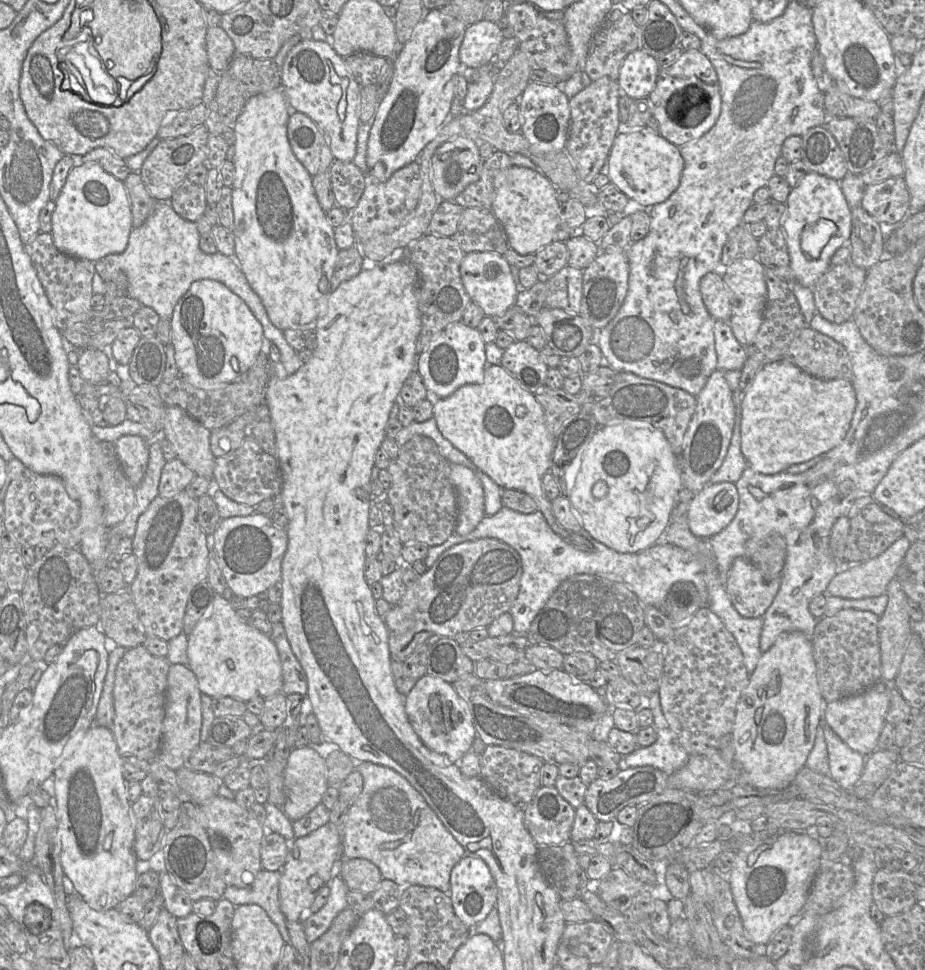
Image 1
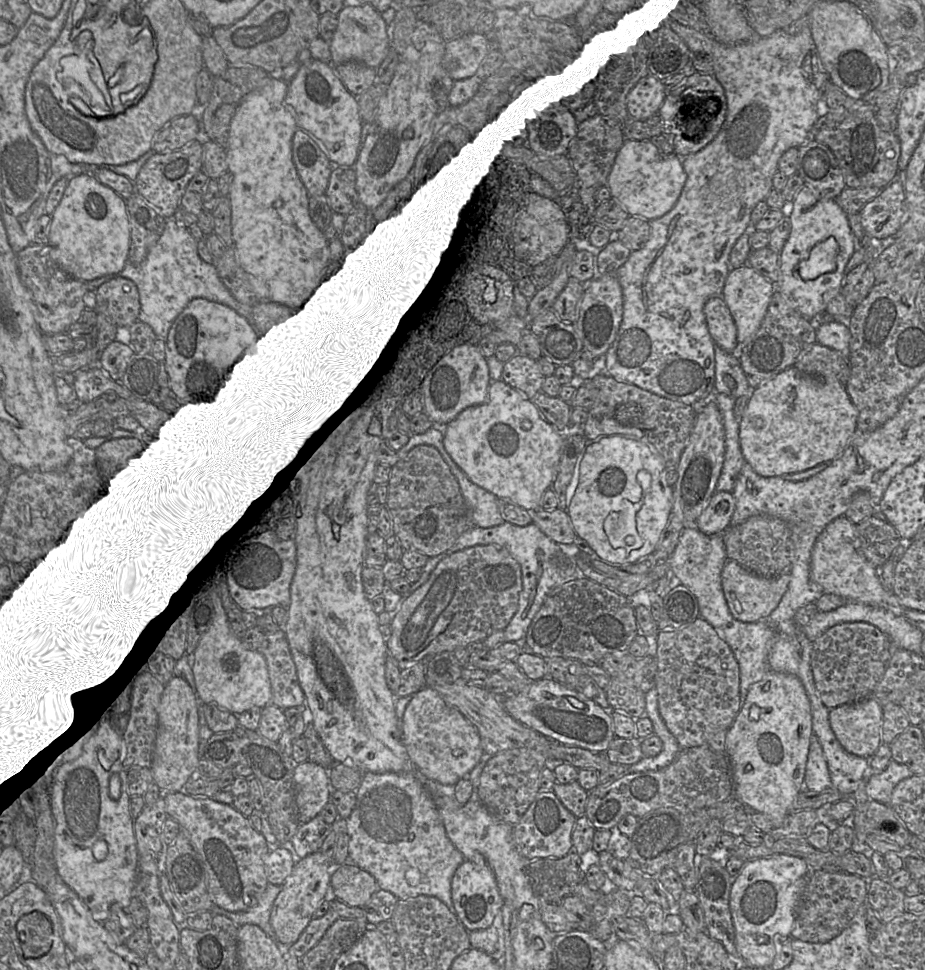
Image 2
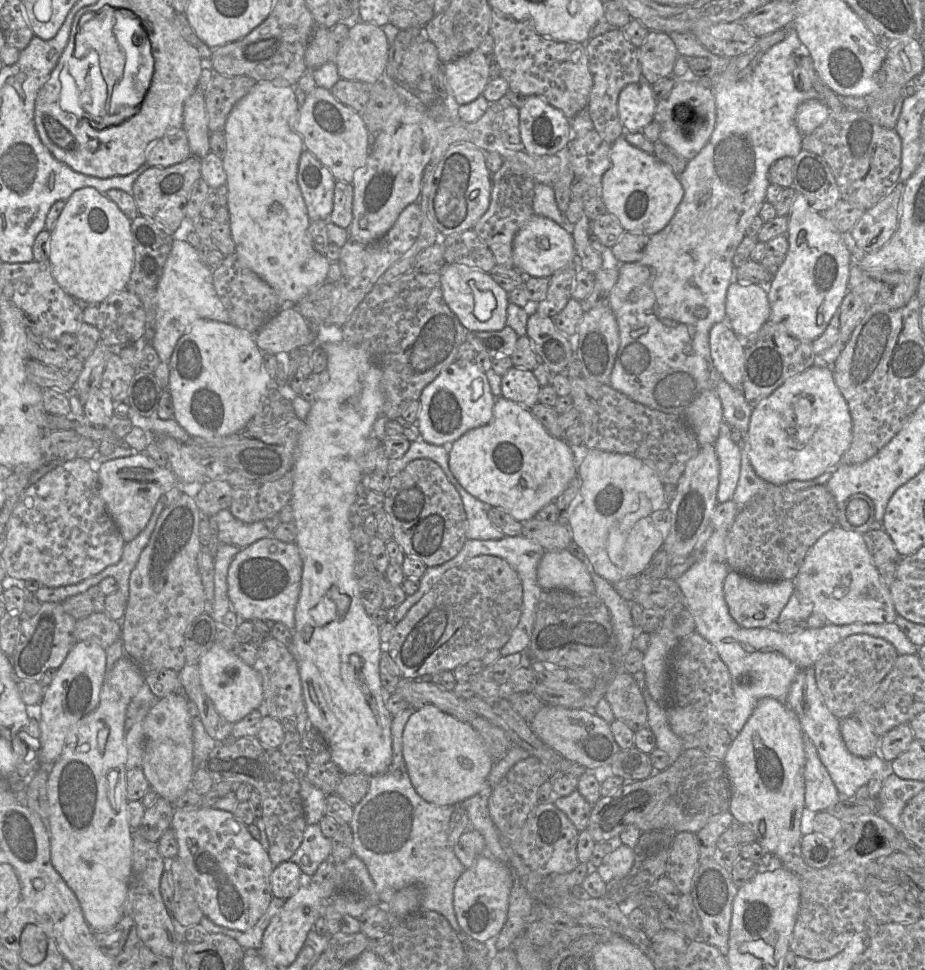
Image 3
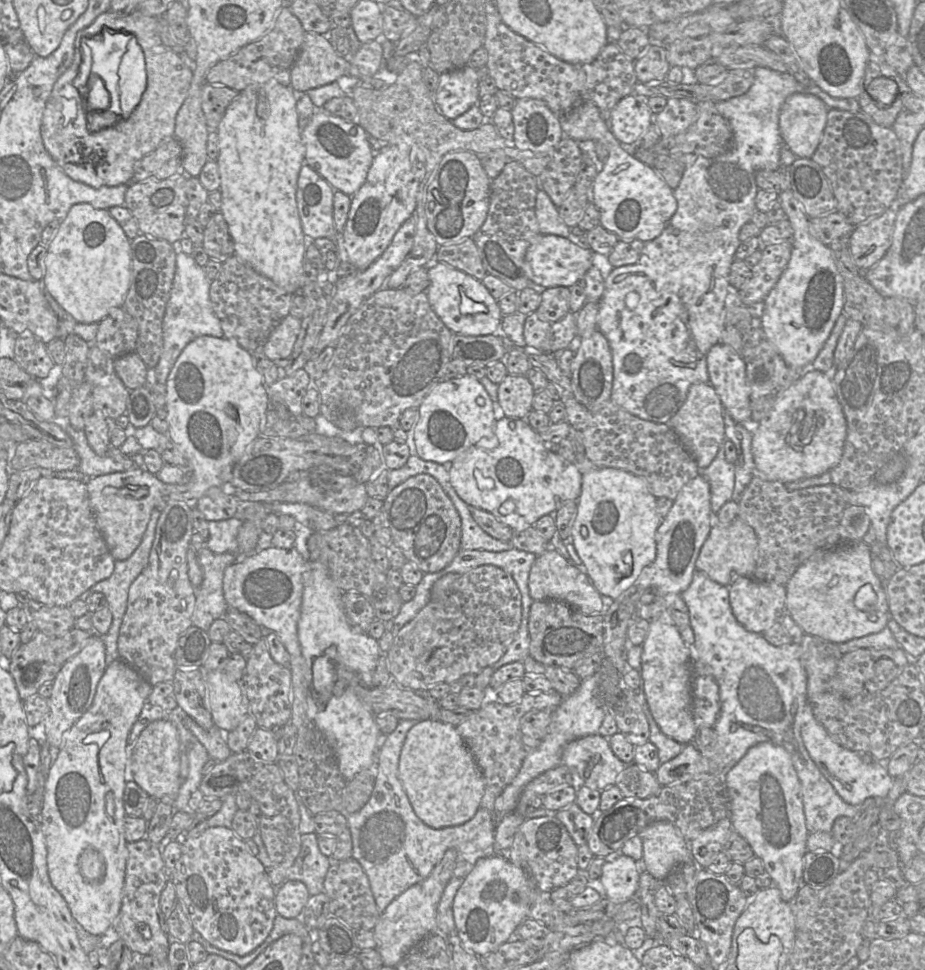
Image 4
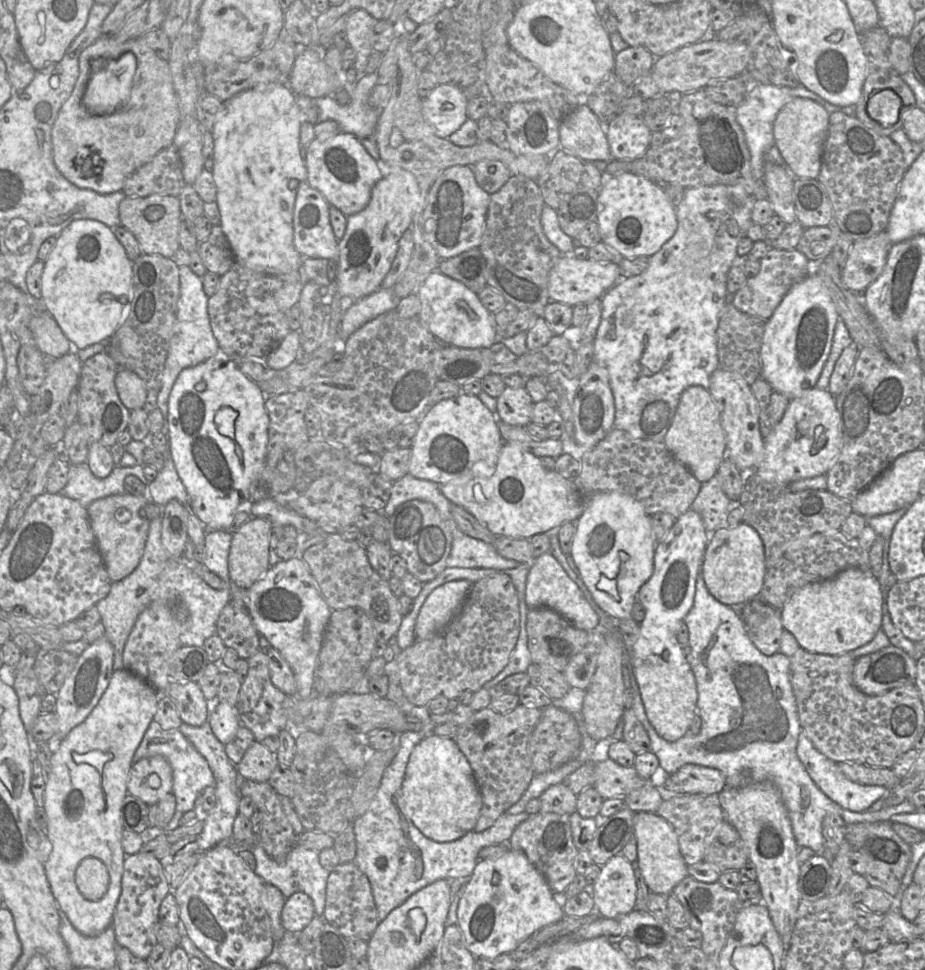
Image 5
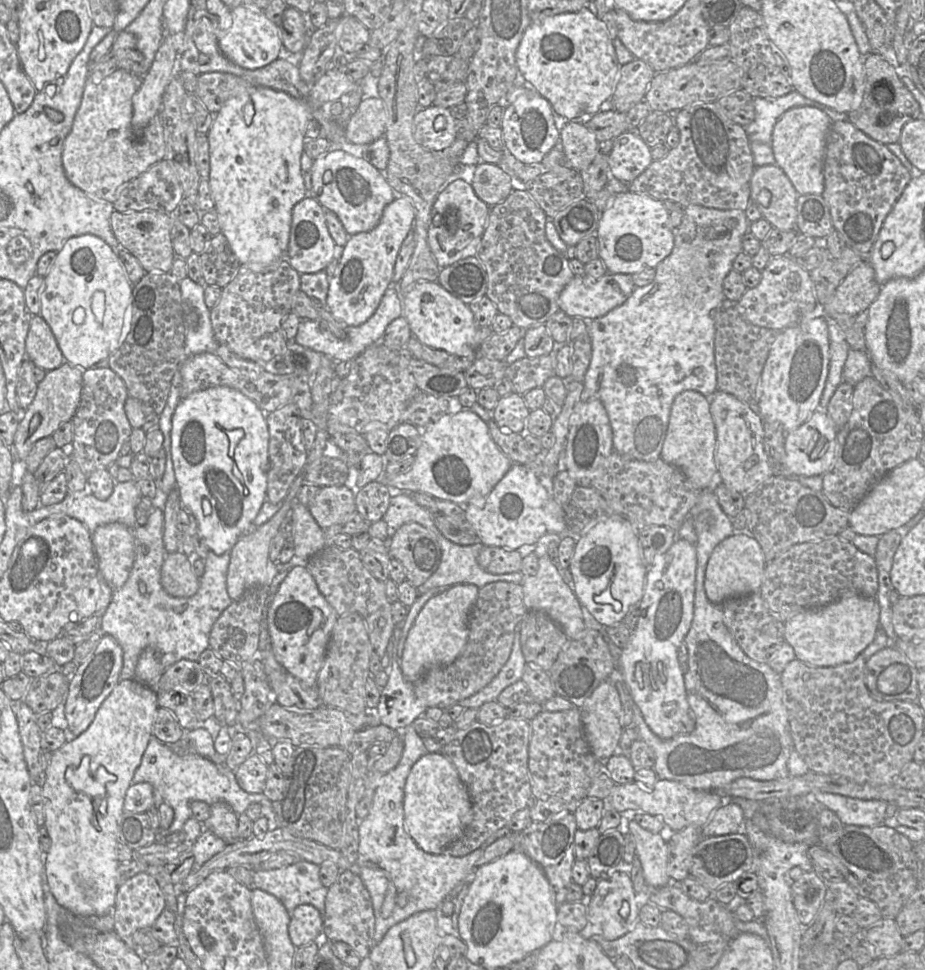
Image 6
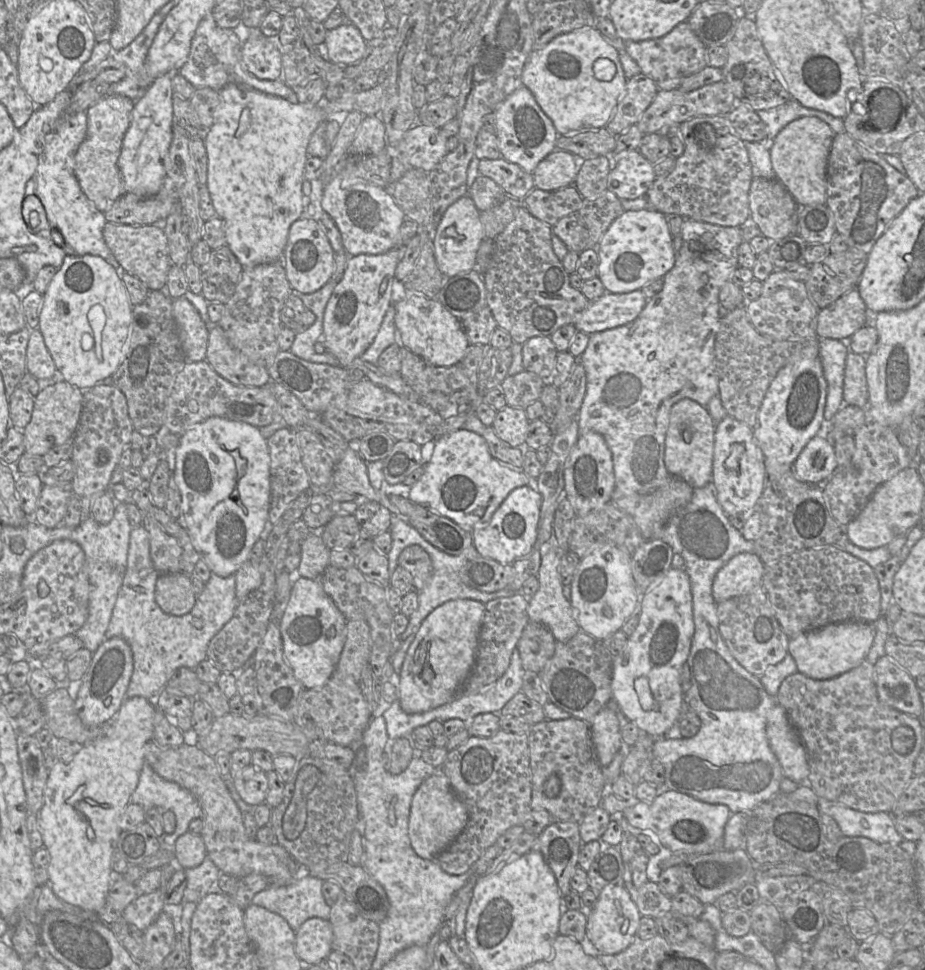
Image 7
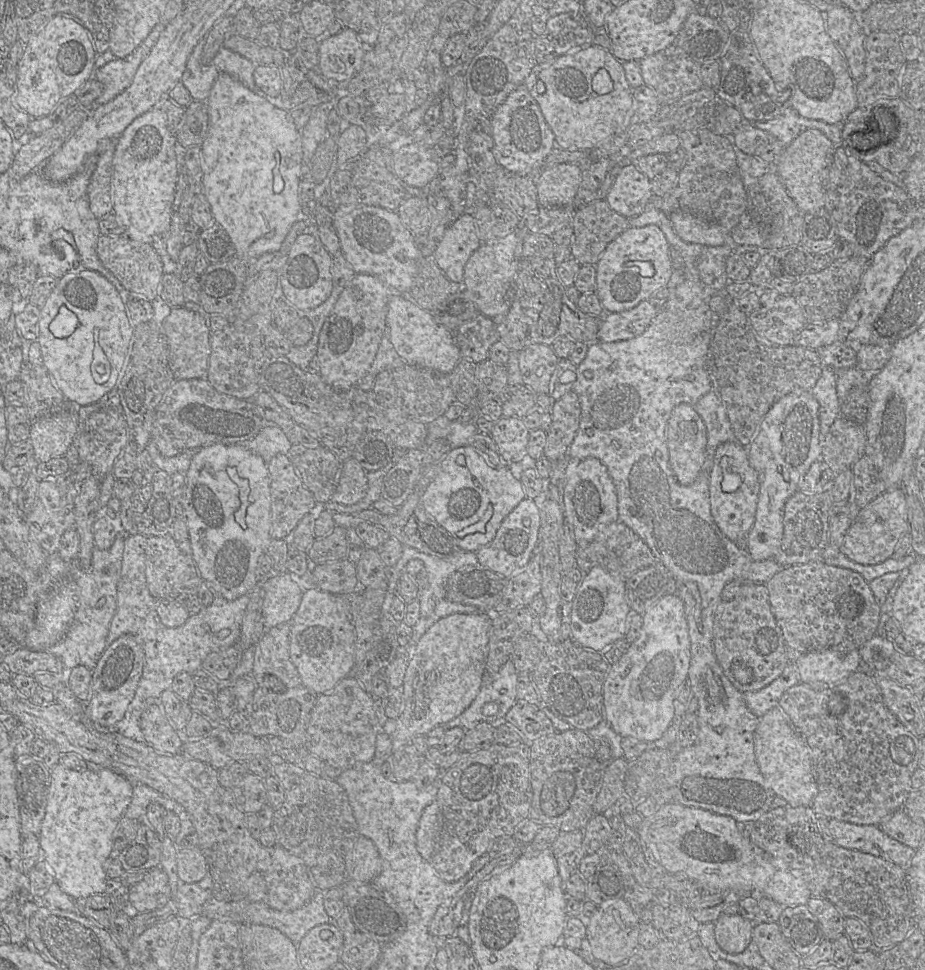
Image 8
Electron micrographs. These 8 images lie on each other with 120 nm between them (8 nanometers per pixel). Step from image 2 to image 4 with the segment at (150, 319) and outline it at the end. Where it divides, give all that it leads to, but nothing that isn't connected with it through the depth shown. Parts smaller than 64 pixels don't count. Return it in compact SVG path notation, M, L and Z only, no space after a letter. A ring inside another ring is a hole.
M182 251L176 254L176 271L163 320L163 348L155 368L158 383L166 385L176 360L191 341L205 335L223 337L220 321L210 299L211 282L204 267L199 266L192 255Z

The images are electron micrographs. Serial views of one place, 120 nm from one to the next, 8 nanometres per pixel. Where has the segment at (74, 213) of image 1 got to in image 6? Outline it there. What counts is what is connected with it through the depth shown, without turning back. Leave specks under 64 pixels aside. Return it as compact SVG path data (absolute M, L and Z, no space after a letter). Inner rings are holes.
M84 234L81 236L76 236L69 238L61 251L56 255L56 259L47 274L45 279L45 289L41 296L41 312L40 315L47 322L51 328L58 346L63 353L65 361L75 365L83 370L96 366L101 360L109 358L120 346L120 337L122 333L124 315L127 306L132 303L132 288L133 286L128 281L126 277L125 270L121 264L119 257L113 252L113 250L108 246L102 239L92 234Z

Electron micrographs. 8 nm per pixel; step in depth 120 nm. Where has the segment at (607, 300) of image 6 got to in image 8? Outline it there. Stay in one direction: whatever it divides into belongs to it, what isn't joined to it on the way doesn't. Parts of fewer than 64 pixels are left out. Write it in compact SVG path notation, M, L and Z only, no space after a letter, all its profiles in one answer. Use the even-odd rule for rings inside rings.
M648 300L622 312L605 313L600 320L599 341L615 342L640 336L649 327L656 313L657 308Z

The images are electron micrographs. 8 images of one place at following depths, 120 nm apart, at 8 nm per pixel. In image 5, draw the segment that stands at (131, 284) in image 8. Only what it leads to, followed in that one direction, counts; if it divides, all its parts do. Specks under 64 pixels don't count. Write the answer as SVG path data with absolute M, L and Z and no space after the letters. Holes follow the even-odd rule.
M153 194L147 197L124 197L119 204L121 225L136 238L141 254L159 254L173 258L180 248L179 226L182 219L179 196Z

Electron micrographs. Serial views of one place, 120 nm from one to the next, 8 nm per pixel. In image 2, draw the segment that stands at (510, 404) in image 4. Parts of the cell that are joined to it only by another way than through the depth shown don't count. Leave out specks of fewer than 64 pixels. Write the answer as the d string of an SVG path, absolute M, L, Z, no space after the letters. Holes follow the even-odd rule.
M519 353L503 364L502 380L529 400L542 391L544 379L537 361Z

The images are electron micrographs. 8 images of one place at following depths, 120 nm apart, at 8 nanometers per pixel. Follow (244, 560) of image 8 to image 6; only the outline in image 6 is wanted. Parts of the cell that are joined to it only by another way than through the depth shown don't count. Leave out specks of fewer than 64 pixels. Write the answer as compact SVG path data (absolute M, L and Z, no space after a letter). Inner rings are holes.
M215 386L197 391L182 399L177 405L172 419L172 458L176 476L176 487L179 490L183 506L188 508L197 521L198 534L202 537L209 550L217 555L231 551L238 539L254 523L263 503L267 500L269 471L269 430L266 416L251 399L236 389L226 386Z

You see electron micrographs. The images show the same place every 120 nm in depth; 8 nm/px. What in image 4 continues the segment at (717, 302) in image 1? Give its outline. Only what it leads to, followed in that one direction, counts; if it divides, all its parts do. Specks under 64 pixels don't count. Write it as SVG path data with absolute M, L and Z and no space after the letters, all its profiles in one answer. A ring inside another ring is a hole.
M719 342L708 352L707 369L709 383L720 397L726 414L737 423L750 425L750 389L744 359L730 345Z

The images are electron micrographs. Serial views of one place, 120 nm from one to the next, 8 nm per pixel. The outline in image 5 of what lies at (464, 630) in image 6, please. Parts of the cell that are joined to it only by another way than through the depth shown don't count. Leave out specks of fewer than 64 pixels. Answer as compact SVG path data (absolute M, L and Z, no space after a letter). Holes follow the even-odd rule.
M459 579L435 588L423 603L415 624L416 641L442 633L462 607L472 582Z

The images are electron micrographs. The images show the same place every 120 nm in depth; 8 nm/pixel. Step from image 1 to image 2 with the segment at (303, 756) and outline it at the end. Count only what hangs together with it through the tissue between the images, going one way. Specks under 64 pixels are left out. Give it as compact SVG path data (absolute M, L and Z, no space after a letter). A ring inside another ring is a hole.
M309 760L296 764L294 785L300 822L309 822L330 801L332 789L328 770Z

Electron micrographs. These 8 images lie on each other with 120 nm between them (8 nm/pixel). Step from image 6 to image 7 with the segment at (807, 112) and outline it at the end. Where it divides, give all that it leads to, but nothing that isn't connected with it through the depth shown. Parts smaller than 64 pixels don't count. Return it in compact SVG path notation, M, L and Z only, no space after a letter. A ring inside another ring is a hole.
M804 116L787 124L773 140L770 156L776 179L787 188L799 206L826 204L827 165L834 135L830 126L820 118Z

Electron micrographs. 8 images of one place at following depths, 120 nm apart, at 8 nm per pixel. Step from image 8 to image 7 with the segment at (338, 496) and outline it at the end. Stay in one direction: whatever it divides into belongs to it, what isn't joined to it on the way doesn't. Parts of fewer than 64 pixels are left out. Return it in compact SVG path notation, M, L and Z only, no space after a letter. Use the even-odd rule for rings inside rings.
M349 447L344 456L336 463L333 482L337 490L356 495L354 502L357 507L371 500L390 510L388 497L371 486L366 462L354 448Z

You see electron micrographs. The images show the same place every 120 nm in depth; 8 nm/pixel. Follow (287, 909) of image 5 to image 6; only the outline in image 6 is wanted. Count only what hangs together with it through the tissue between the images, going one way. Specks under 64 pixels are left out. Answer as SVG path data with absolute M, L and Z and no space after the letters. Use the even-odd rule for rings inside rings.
M310 904L295 908L290 916L289 936L295 947L315 941L323 932L324 919L320 912Z

